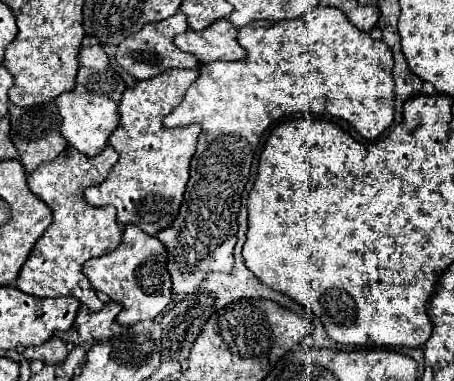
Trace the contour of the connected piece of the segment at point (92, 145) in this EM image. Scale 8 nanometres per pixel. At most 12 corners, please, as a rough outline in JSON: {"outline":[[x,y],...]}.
{"outline":[[101,45],[81,47],[75,89],[55,99],[61,135],[99,155],[125,83]]}

